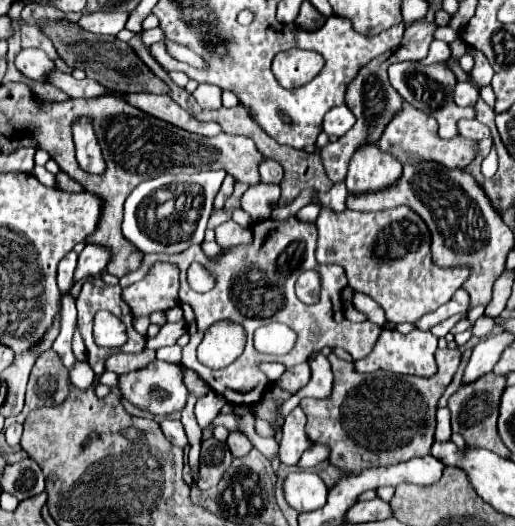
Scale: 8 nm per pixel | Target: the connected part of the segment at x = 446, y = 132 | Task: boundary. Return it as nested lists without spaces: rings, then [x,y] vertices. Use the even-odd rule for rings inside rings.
[[[403,61],[393,63],[389,67],[389,81],[399,91],[399,95],[413,105],[415,109],[431,115],[439,123],[439,135],[443,139],[451,139],[457,135],[457,121],[459,119],[475,119],[475,107],[459,107],[453,101],[453,87],[457,83],[453,71],[447,67],[447,63],[431,63],[423,65],[419,61]]]

